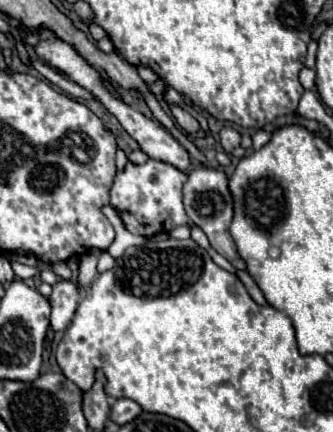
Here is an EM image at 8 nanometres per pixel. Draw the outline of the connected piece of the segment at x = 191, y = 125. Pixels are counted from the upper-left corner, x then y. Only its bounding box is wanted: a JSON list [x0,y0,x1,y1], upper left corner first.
[171,106,199,134]

